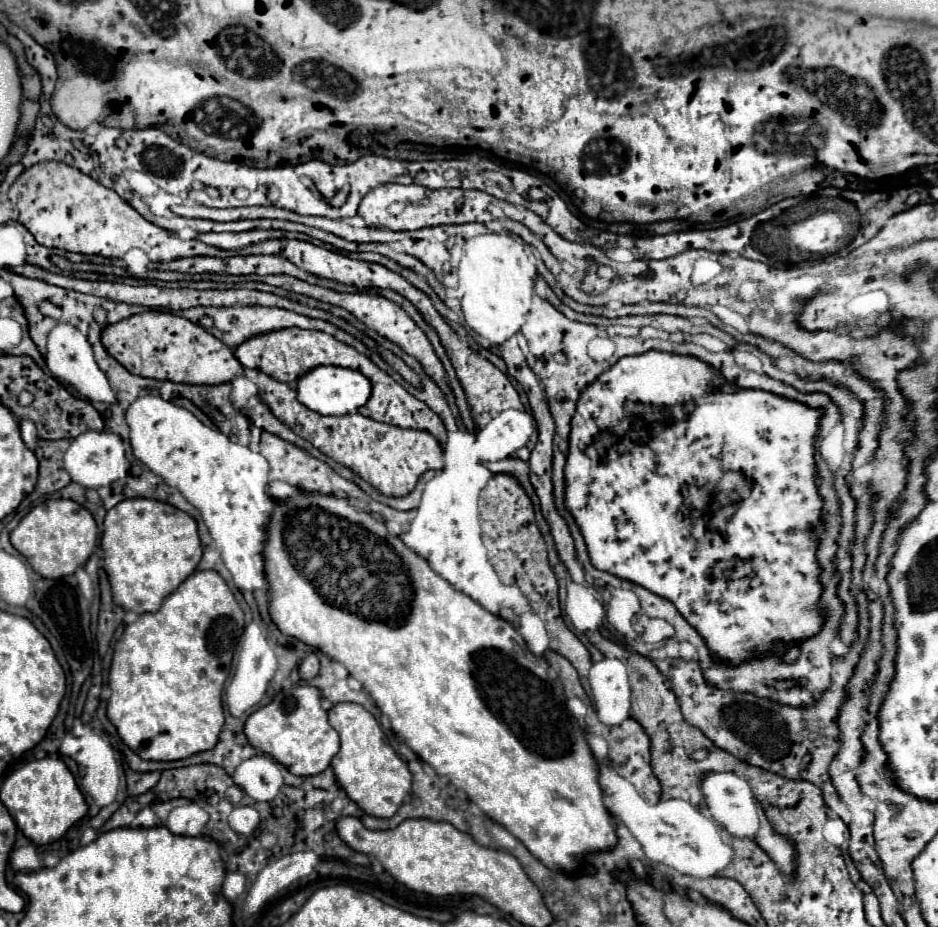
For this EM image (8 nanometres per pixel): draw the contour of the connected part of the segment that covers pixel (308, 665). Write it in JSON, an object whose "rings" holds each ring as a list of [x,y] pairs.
{"rings":[[[309,653],[309,655],[301,661],[301,665],[299,665],[299,675],[301,675],[303,681],[309,681],[309,679],[313,679],[317,673],[319,673],[319,659],[317,659],[315,653]]]}

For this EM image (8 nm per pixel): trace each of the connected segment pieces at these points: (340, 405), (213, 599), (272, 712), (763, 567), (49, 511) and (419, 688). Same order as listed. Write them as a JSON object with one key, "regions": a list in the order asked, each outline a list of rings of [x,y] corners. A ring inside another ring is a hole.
{"regions":[[[[335,365],[315,367],[315,369],[307,371],[307,375],[301,375],[299,379],[295,379],[291,383],[291,387],[297,393],[297,399],[305,407],[309,407],[311,411],[317,411],[321,415],[355,413],[361,405],[367,403],[369,393],[371,393],[371,383],[369,383],[369,379],[365,375],[361,375],[359,371],[353,371],[353,369],[335,367]]],[[[195,571],[163,601],[159,611],[143,613],[135,623],[125,627],[115,645],[109,671],[113,693],[107,703],[107,717],[131,751],[147,761],[179,761],[217,745],[225,721],[221,693],[243,627],[243,611],[217,571]]],[[[299,685],[299,687],[291,689],[289,693],[277,693],[269,705],[253,711],[249,715],[249,719],[245,721],[245,737],[257,751],[271,755],[281,765],[285,765],[289,769],[289,773],[299,775],[299,777],[319,775],[321,771],[325,771],[329,767],[333,755],[339,751],[339,735],[327,723],[327,711],[321,709],[321,693],[319,693],[319,689],[309,687],[309,685]]],[[[645,351],[643,355],[619,359],[603,375],[599,375],[595,383],[589,383],[581,391],[577,411],[571,419],[569,455],[565,463],[565,507],[571,511],[581,529],[593,567],[619,579],[631,579],[631,583],[639,583],[651,593],[675,603],[677,611],[687,619],[687,623],[691,623],[691,627],[695,627],[699,635],[707,639],[707,647],[715,651],[715,659],[743,663],[743,659],[751,659],[751,655],[771,655],[775,643],[783,643],[783,659],[793,663],[799,659],[799,647],[795,647],[795,643],[803,643],[803,639],[817,635],[825,625],[825,609],[819,603],[823,595],[823,585],[819,581],[821,567],[815,555],[819,541],[813,539],[815,527],[823,523],[823,499],[817,491],[819,471],[815,463],[815,439],[823,409],[763,390],[758,390],[756,395],[754,389],[753,395],[723,393],[709,381],[709,377],[715,373],[719,373],[715,367],[693,355]],[[627,399],[635,403],[651,403],[655,407],[693,405],[693,411],[685,413],[689,415],[687,419],[671,421],[665,427],[649,427],[649,431],[643,427],[643,421],[635,421],[629,435],[609,447],[599,461],[587,457],[585,447],[595,441],[597,433],[615,425],[619,417],[625,415],[623,403]],[[737,469],[747,471],[747,477],[755,481],[755,489],[749,499],[733,505],[735,513],[727,529],[735,543],[733,545],[731,541],[723,541],[719,535],[709,531],[705,517],[697,519],[695,523],[687,519],[687,511],[681,509],[681,490],[677,487],[677,477],[679,483],[693,483],[701,487],[705,483],[717,483],[725,471]],[[733,555],[753,561],[755,575],[761,579],[757,587],[751,587],[745,579],[727,581],[727,585],[717,585],[707,579],[713,561]]],[[[49,499],[33,507],[11,531],[13,547],[45,579],[61,579],[83,567],[97,545],[97,525],[93,515],[71,499]]],[[[299,493],[289,499],[275,499],[273,513],[267,525],[267,539],[263,547],[265,579],[269,585],[269,615],[281,633],[303,641],[305,645],[317,647],[321,653],[339,661],[347,667],[349,675],[359,679],[365,691],[375,699],[377,707],[389,717],[393,731],[425,761],[437,775],[449,777],[449,781],[465,791],[465,795],[495,823],[507,827],[541,863],[555,871],[575,871],[583,865],[585,853],[611,849],[617,843],[615,827],[607,807],[601,799],[601,789],[597,781],[597,763],[585,741],[585,725],[581,725],[565,705],[565,693],[555,675],[551,675],[549,663],[543,657],[535,657],[517,629],[509,621],[491,615],[487,609],[479,607],[469,595],[455,591],[443,577],[439,577],[429,563],[411,551],[399,537],[391,535],[383,521],[371,517],[371,513],[357,511],[347,497],[339,495],[319,495],[319,493]]]]}

